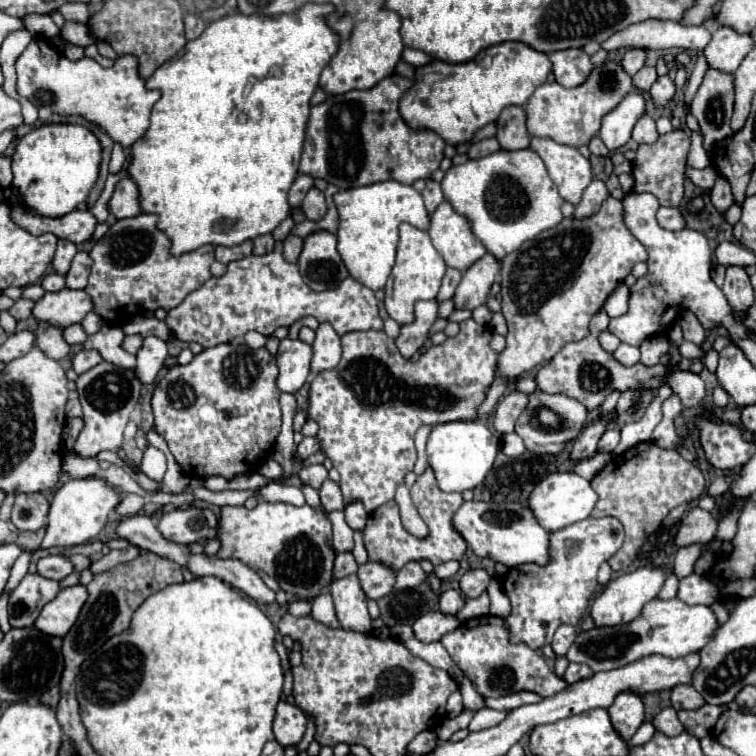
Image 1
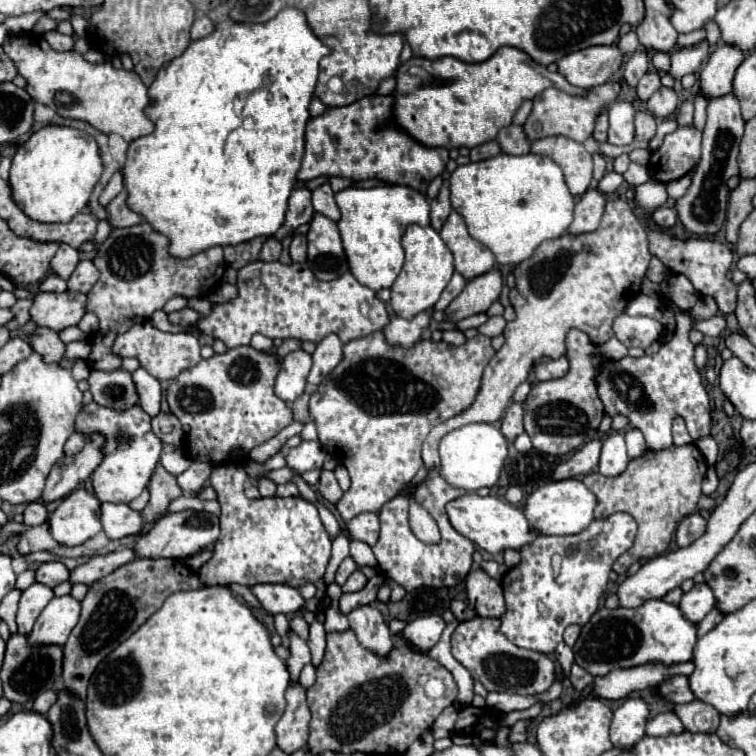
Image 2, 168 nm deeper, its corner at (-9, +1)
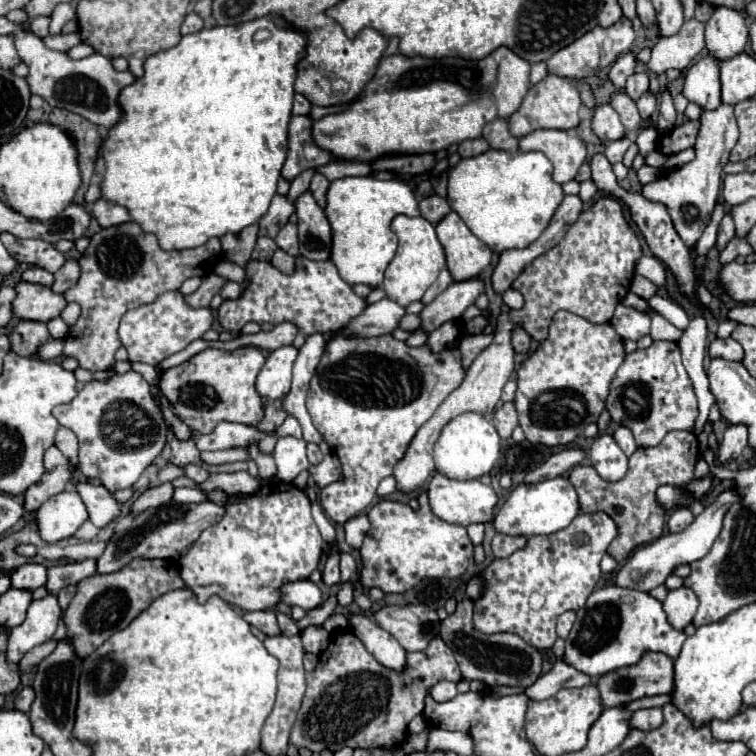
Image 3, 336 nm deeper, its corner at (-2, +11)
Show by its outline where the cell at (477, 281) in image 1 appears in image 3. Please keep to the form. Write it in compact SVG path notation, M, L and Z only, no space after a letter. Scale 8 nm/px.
M470 278L462 282L452 282L442 294L438 294L430 304L422 310L422 328L432 332L440 324L448 320L456 320L462 312L476 302L476 298L484 292L484 282L480 278Z

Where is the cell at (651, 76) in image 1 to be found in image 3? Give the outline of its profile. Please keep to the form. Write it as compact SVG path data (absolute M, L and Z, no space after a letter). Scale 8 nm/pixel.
M636 72L636 74L632 74L628 78L628 82L626 82L626 94L632 100L638 100L646 90L648 90L648 76L644 72Z

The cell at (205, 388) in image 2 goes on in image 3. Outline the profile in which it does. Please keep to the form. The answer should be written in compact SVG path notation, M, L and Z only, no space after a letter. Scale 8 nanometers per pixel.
M254 346L232 352L206 348L188 362L166 370L160 376L160 390L174 408L174 414L182 418L192 432L210 434L216 424L224 420L256 426L264 418L264 398L256 392L256 376L264 362L264 354Z

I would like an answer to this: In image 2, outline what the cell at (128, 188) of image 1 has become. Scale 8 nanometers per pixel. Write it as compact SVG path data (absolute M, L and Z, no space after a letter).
M123 190L109 206L107 206L107 212L109 212L109 224L113 228L125 228L125 226L135 226L137 222L141 222L143 218L139 214L135 214L133 210L127 208L127 192Z

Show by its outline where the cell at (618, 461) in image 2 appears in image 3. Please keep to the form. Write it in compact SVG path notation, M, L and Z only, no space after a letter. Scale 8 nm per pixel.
M598 434L590 448L592 466L604 480L618 482L628 470L628 458L610 434Z

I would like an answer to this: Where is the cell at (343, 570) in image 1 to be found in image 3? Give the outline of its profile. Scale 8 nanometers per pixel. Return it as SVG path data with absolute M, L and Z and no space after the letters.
M340 554L328 556L328 562L326 562L324 572L322 572L322 580L326 586L340 584Z

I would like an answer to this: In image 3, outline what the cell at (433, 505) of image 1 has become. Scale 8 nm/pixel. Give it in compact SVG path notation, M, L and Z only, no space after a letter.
M420 494L420 510L410 512L410 518L386 518L382 500L368 510L370 532L360 548L364 570L360 582L366 588L380 588L386 594L406 592L424 578L458 578L466 572L474 546L462 526L448 524L434 516L428 504L428 494Z

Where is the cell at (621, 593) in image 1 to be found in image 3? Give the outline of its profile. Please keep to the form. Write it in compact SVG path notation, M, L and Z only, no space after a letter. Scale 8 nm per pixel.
M736 488L724 490L712 504L708 504L708 506L704 508L704 512L702 512L700 516L694 518L694 522L692 522L684 532L660 536L658 540L636 548L636 550L632 552L632 556L626 560L626 564L618 570L618 574L616 574L616 584L622 586L622 588L638 588L638 590L642 590L642 592L650 592L652 588L664 584L666 578L674 572L674 568L704 558L704 556L710 552L712 544L716 542L716 538L718 538L718 534L720 534L720 530L722 530L724 514L730 510L730 506L732 506L734 502L740 502L740 500L742 500L742 496L740 496L740 492L738 492Z

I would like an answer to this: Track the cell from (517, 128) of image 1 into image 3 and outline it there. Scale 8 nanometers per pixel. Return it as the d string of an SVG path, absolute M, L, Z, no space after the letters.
M496 118L484 128L484 138L490 142L490 148L516 152L518 150L518 138L514 138L508 130L508 120Z

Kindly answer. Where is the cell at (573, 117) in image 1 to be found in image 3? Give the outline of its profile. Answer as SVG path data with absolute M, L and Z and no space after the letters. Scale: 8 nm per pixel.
M548 74L542 82L538 82L536 86L532 86L528 90L520 108L508 118L510 134L516 138L522 138L534 130L540 130L540 128L556 128L556 130L576 128L580 124L580 116L578 116L580 106L582 106L580 96L578 96L578 90L572 86L572 82L568 78Z

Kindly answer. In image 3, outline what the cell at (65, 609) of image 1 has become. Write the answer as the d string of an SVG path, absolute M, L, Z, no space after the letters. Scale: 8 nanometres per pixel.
M48 594L40 600L34 600L28 608L26 620L10 630L8 642L8 660L20 662L22 656L34 646L46 642L56 632L62 608L54 594Z

